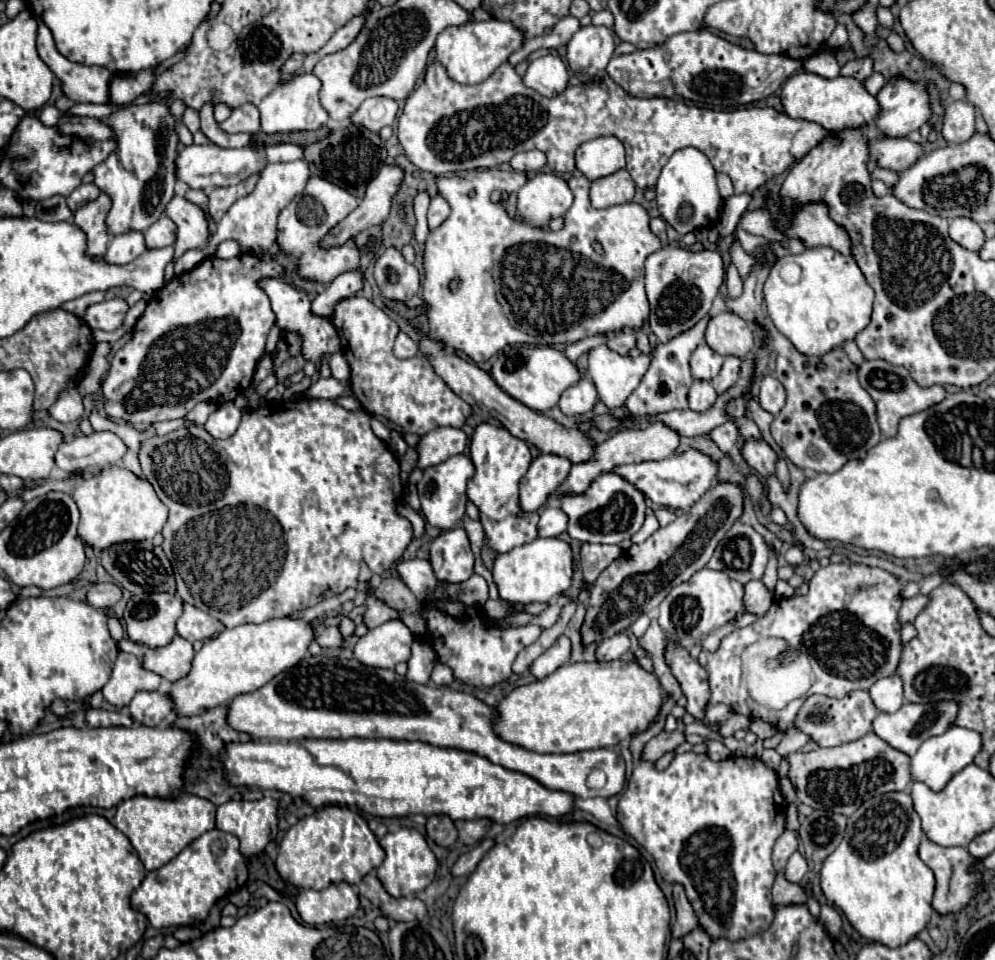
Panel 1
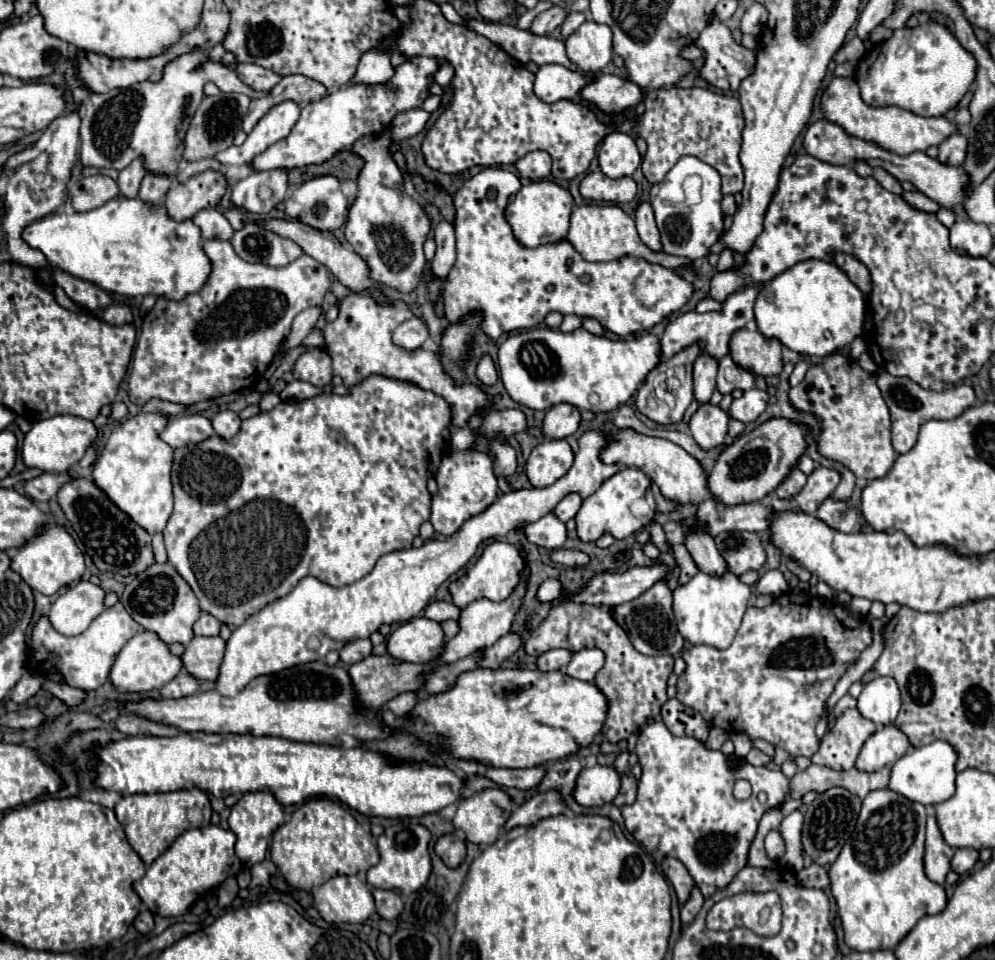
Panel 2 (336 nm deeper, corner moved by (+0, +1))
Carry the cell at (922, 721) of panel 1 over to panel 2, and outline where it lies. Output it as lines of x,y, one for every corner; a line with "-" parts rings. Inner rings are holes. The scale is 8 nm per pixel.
894,724
878,728
862,746
860,756
856,760
856,768
874,772
882,766
892,766
900,756
904,756
910,750
908,736
896,728

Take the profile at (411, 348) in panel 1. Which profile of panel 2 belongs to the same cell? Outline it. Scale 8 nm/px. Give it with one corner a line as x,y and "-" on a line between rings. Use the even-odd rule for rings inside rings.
412,318
402,322
396,330
394,330
394,344
404,348
404,350
418,350
424,340
428,338
428,328
420,318

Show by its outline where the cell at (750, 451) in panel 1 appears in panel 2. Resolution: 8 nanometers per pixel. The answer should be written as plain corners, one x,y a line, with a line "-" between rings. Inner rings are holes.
794,468
786,478
784,482
776,488
776,496
778,498
788,498
796,492
800,492
800,488
806,484
806,474
802,474
798,468

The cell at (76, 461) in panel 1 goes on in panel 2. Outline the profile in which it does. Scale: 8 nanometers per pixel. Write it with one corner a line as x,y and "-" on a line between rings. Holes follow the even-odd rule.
188,414
188,416
178,416
168,424
160,438
170,444
172,448
180,448
184,444
196,444
200,440
206,440
208,436
214,434
214,428
208,418
202,414

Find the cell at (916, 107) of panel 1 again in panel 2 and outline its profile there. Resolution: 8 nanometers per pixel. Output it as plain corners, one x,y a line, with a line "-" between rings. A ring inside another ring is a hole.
924,22
916,28
900,28
894,30
892,38
886,42
874,46
858,64
856,70
856,82
862,92
862,100
866,104
874,106
900,106
904,110
910,110
918,116
942,116
950,108
954,108
960,98
968,92
970,84
976,76
976,60
972,60
972,54
968,54
958,40
940,24

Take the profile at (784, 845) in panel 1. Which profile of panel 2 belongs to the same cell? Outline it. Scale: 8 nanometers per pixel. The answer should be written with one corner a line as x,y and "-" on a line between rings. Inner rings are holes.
772,830
768,836
766,836
766,852
772,860
780,860
784,856
784,840
780,836
778,830

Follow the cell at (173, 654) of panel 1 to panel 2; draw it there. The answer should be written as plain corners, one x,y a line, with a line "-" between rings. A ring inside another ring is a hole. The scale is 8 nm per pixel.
194,636
188,644
182,658
184,668
200,682
204,680
216,680
218,666
224,656
224,640
220,636
206,638
206,636

